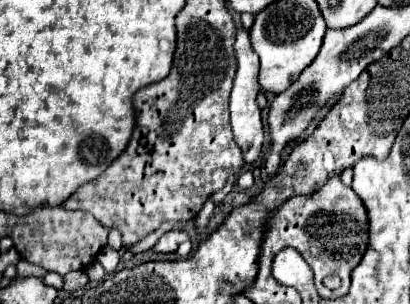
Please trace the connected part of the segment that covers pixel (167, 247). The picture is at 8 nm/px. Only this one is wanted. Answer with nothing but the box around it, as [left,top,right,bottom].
[148,231,188,253]

